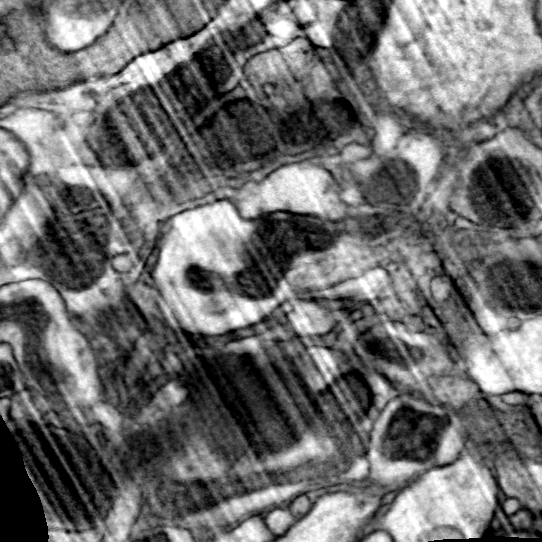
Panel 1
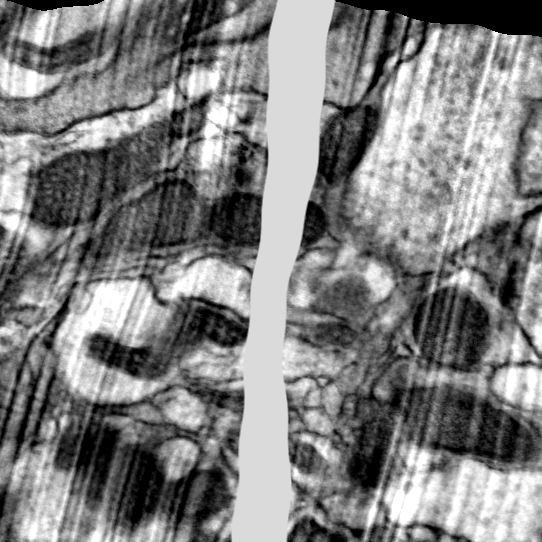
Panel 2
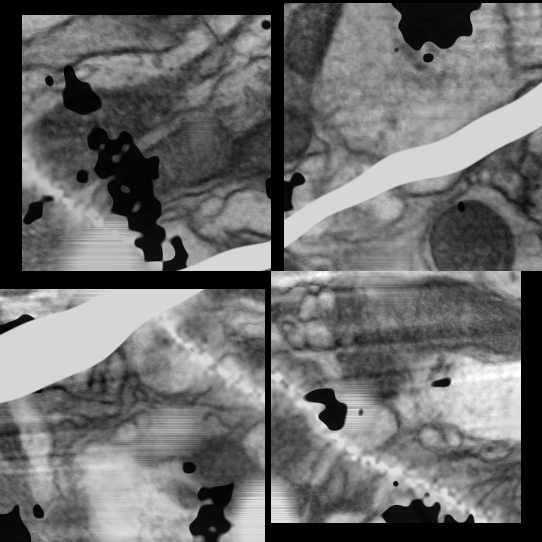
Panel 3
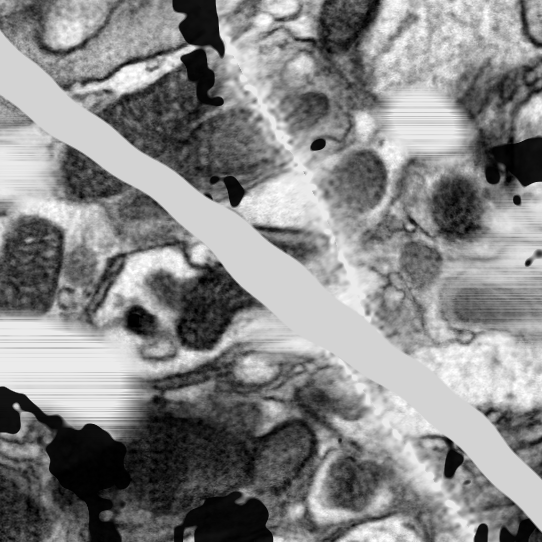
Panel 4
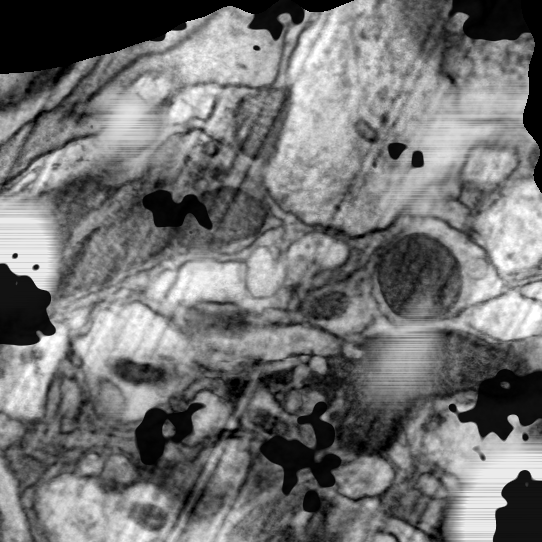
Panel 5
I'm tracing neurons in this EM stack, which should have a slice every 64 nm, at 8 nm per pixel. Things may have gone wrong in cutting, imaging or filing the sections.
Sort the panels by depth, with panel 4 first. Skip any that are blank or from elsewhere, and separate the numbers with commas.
4, 1, 2, 3, 5

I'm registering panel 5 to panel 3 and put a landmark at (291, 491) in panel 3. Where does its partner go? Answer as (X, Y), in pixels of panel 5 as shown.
(272, 533)

